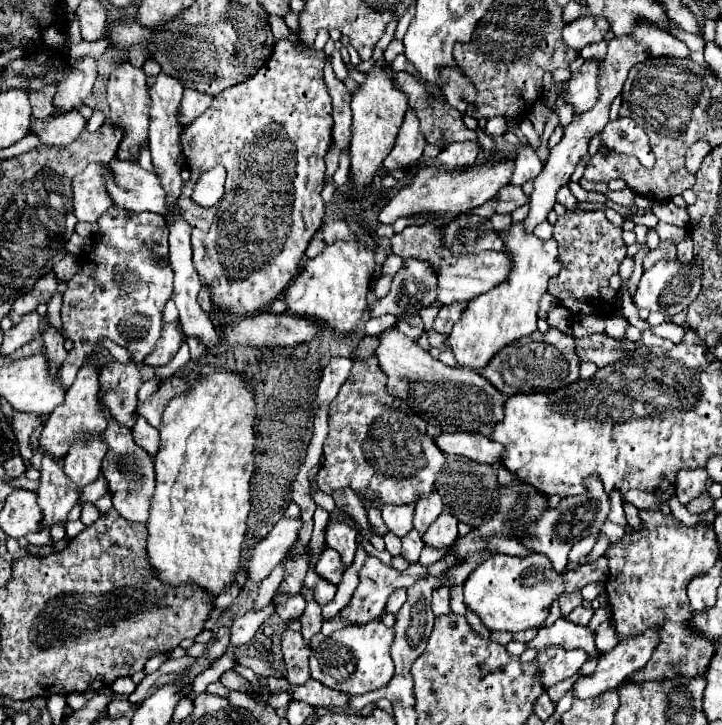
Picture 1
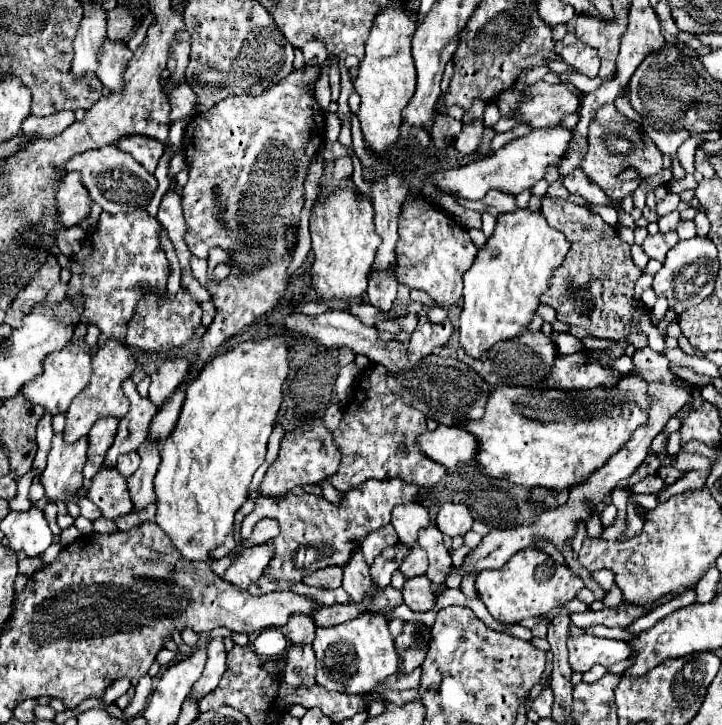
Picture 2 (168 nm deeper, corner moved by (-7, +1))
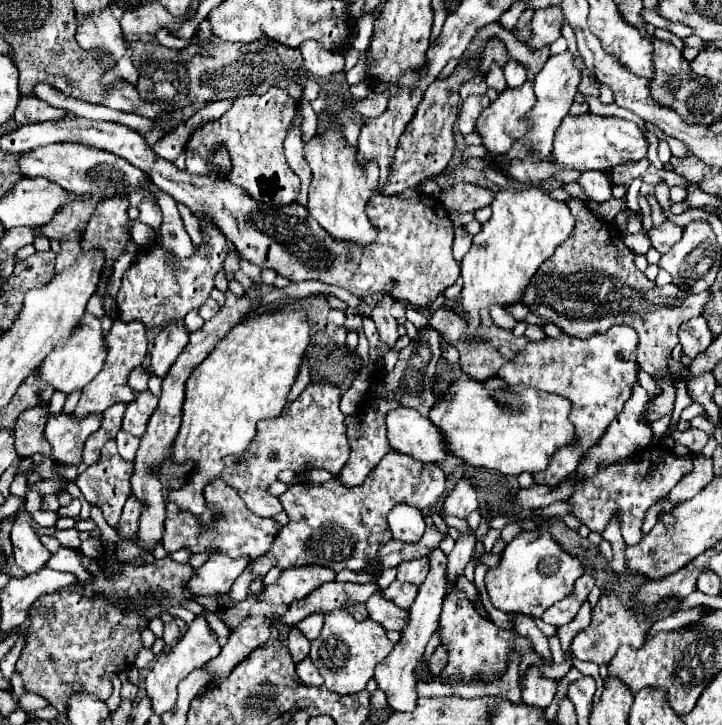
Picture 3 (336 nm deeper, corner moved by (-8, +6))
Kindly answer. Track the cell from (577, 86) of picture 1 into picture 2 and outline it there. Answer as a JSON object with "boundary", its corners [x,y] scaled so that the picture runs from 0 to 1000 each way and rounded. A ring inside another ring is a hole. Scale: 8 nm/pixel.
{"boundary":[[[747,112],[724,126],[722,142],[713,150],[713,164],[735,178],[774,172],[780,159],[802,150],[805,134],[794,131],[783,117],[760,117]],[[774,145],[774,150],[769,150]]]}

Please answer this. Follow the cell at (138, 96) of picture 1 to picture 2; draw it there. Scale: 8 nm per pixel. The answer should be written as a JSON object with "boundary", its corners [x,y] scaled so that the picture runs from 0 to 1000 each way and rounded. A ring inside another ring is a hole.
{"boundary":[[[145,54],[137,68],[137,92],[132,103],[143,117],[148,117],[154,126],[165,126],[168,106],[176,84],[184,79],[184,70],[170,57],[154,57]]]}

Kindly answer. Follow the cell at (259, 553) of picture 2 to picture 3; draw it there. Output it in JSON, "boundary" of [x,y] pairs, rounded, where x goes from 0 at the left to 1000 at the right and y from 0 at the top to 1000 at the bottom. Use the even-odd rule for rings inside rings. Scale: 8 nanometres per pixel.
{"boundary":[[[296,764],[283,781],[271,783],[271,792],[266,794],[266,800],[260,803],[260,811],[269,817],[269,819],[280,819],[280,822],[299,822],[299,819],[310,819],[321,811],[324,800],[338,789],[338,783],[346,778],[346,770],[327,770],[321,772],[319,767],[310,767],[310,764]]]}

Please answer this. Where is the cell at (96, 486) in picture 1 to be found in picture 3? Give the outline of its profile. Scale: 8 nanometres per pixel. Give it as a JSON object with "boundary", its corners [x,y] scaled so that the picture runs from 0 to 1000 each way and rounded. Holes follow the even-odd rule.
{"boundary":[[[208,538],[186,541],[186,552],[175,560],[169,593],[194,604],[202,593],[202,585],[205,585],[211,568],[216,566],[216,560],[219,560],[219,546],[213,546]]]}

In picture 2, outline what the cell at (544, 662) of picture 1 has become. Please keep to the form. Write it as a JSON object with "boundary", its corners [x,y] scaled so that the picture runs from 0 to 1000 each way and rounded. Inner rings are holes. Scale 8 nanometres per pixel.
{"boundary":[[[805,876],[805,879],[791,879],[788,917],[794,926],[813,928],[827,914],[835,920],[846,920],[849,914],[863,912],[871,903],[874,892],[866,884]]]}

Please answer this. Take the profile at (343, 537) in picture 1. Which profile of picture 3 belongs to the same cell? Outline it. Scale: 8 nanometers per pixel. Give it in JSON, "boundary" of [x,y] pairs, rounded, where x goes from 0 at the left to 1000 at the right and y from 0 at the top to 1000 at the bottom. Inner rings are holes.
{"boundary":[[[524,814],[521,822],[512,822],[507,828],[507,841],[512,852],[526,858],[535,869],[554,869],[565,858],[565,844],[548,839],[540,828],[532,828],[529,814]]]}

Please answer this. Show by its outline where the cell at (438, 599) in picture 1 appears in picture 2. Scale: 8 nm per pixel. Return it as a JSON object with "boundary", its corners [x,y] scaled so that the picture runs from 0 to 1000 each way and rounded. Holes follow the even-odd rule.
{"boundary":[[[589,793],[564,799],[555,810],[555,821],[569,843],[594,843],[605,832],[605,823],[597,823],[597,801],[591,801]]]}

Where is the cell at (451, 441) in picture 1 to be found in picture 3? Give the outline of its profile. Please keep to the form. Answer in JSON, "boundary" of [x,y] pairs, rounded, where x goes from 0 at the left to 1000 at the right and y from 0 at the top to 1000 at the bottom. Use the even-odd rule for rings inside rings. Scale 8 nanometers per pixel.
{"boundary":[[[548,563],[535,574],[537,607],[548,623],[560,623],[587,640],[607,640],[626,626],[609,593],[573,563]]]}

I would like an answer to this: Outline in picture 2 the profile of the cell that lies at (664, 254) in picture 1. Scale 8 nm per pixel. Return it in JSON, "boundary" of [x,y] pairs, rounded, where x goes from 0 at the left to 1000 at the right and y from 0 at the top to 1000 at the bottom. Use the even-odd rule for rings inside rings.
{"boundary":[[[927,319],[927,321],[910,321],[910,324],[899,324],[893,332],[891,332],[891,346],[910,357],[910,360],[921,360],[921,352],[929,341],[935,341],[940,332],[938,321],[935,319]]]}

